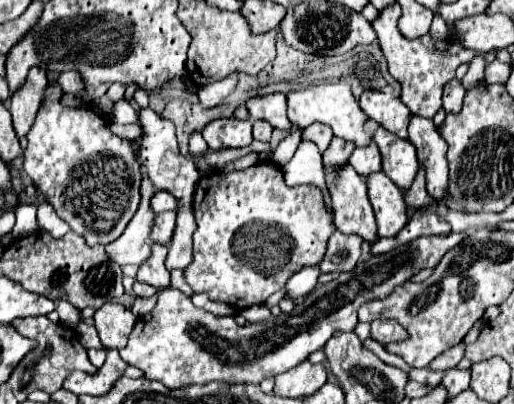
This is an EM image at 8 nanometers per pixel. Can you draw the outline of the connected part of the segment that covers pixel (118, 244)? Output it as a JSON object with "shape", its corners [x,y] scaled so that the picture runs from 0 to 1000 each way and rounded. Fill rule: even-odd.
{"shape":[[[276,431],[276,460],[272,460],[272,515],[253,545],[249,564],[241,579],[222,594],[218,604],[206,609],[206,629],[214,634],[218,649],[241,658],[241,653],[261,653],[272,658],[280,644],[288,644],[288,629],[296,629],[292,609],[292,569],[296,569],[296,540],[304,540],[292,495],[304,480],[300,455],[288,446],[288,431]]]}

